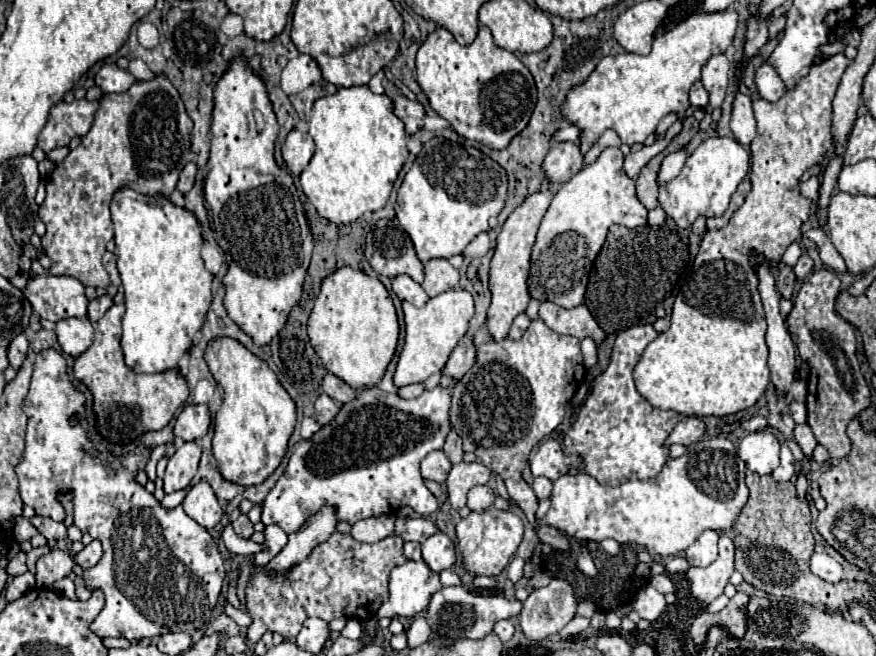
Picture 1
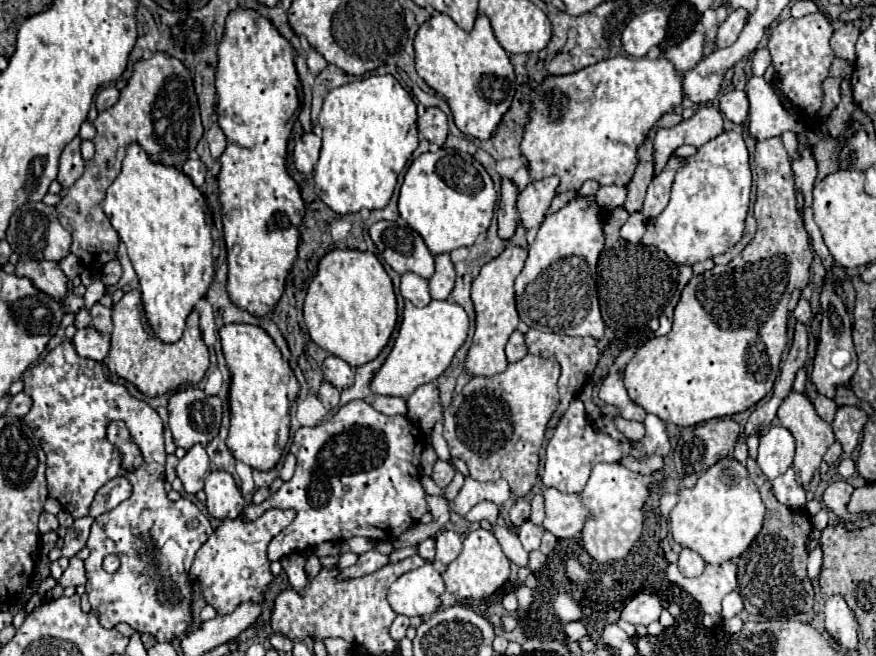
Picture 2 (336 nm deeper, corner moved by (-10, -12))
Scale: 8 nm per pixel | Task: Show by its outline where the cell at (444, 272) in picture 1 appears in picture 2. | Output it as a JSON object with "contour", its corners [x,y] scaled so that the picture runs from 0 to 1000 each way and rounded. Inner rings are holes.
{"contour":[[[514,387],[500,390],[498,393],[498,415],[489,427],[491,451],[495,457],[511,457],[511,451],[516,448],[518,430],[521,430],[521,415],[518,415],[518,402],[514,396]]]}

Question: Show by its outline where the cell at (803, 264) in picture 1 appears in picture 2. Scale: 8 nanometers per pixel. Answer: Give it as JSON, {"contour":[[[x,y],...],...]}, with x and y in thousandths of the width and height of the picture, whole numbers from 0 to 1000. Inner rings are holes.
{"contour":[[[913,454],[911,466],[906,470],[906,482],[909,482],[909,488],[913,488],[913,491],[922,491],[925,479],[927,479],[927,470],[925,470],[925,460],[922,460],[922,457],[918,457],[918,454]]]}

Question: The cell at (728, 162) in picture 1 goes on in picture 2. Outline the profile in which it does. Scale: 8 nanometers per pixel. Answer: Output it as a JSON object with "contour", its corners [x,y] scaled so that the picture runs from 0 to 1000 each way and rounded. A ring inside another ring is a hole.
{"contour":[[[838,198],[824,201],[808,220],[799,223],[795,238],[783,241],[783,253],[772,265],[765,311],[758,317],[758,323],[751,332],[740,335],[733,369],[753,378],[772,402],[792,402],[792,399],[826,387],[847,363],[856,290],[858,290],[858,262],[856,262],[854,229],[852,229],[849,210],[847,204]]]}

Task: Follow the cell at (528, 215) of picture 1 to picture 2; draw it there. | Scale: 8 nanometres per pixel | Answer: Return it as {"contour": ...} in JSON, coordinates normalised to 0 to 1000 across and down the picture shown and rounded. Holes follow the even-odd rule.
{"contour":[[[580,375],[568,393],[564,393],[548,412],[546,424],[539,433],[539,460],[543,470],[543,506],[541,506],[539,530],[534,534],[534,546],[532,546],[532,564],[539,573],[564,573],[575,567],[580,558],[575,530],[582,509],[589,503],[594,491],[589,473],[587,427],[594,418],[600,393],[603,393],[600,375]]]}

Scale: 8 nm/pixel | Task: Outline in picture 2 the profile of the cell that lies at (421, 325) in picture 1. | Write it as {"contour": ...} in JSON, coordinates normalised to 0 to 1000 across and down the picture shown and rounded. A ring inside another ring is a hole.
{"contour":[[[493,457],[484,470],[477,470],[470,460],[463,460],[461,485],[457,494],[454,515],[450,521],[450,530],[445,543],[441,546],[441,555],[436,555],[434,567],[422,582],[422,595],[427,601],[466,607],[477,588],[495,582],[514,558],[518,540],[530,524],[534,512],[534,500],[537,500],[534,479],[521,460]]]}

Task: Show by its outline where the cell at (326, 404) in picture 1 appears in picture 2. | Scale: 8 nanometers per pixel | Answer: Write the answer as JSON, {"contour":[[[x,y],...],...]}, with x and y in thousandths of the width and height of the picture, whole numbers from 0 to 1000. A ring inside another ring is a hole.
{"contour":[[[368,582],[368,591],[365,591],[365,598],[363,598],[363,607],[365,607],[365,613],[370,616],[372,625],[379,625],[379,622],[384,622],[386,613],[388,613],[388,595],[381,591],[381,588],[374,585],[374,582]]]}

